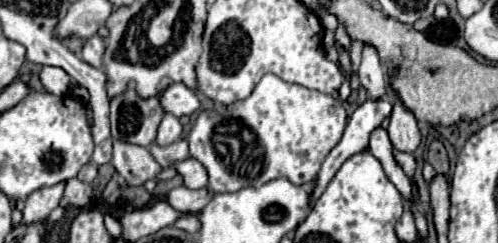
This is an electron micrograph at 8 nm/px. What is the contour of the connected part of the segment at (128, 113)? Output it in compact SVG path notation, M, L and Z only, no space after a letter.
M127 89L111 97L111 137L149 147L157 135L157 127L165 115L159 95L141 99L135 91Z

